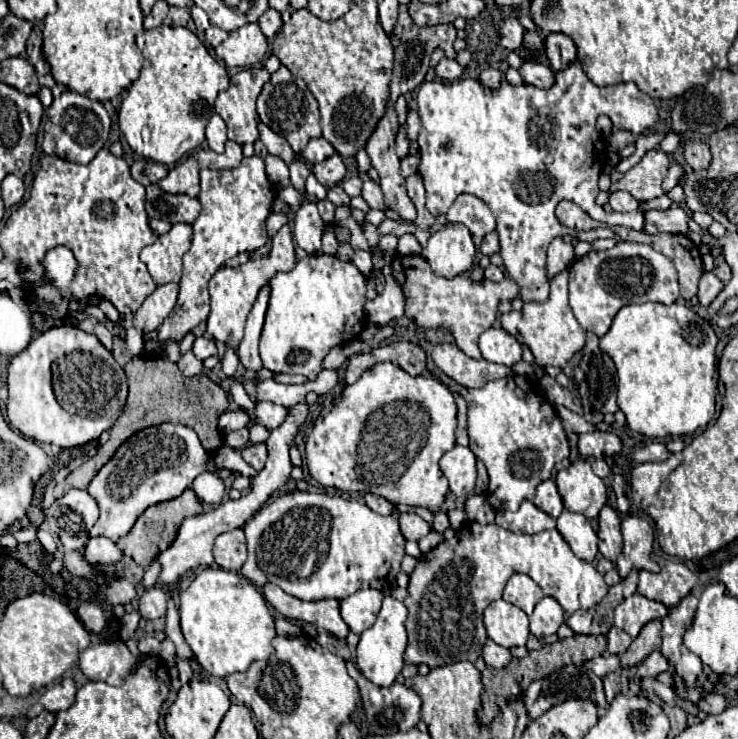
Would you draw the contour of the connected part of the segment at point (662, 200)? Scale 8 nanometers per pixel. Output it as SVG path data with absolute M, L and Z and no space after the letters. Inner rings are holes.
M663 194L662 196L655 198L653 200L647 202L640 202L639 209L643 212L651 209L666 210L670 208L671 205L672 201L668 198L666 194Z

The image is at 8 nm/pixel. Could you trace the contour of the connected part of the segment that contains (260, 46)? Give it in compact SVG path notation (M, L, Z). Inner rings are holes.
M256 22L230 32L228 38L216 46L218 58L222 58L228 68L250 68L262 62L266 50L268 40Z

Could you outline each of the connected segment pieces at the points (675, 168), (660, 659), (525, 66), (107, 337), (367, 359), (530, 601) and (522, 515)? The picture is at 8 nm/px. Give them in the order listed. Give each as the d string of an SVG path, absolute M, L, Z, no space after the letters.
M672 162L670 170L668 170L668 176L666 176L666 180L664 180L664 192L672 190L672 188L682 180L682 176L684 176L684 168L682 168L678 162Z
M654 650L646 660L642 660L636 666L636 678L640 678L640 680L644 680L644 678L656 678L656 674L666 672L666 670L670 670L666 658L658 650Z
M522 62L522 66L518 68L520 76L524 78L526 84L532 86L540 86L540 88L548 88L554 82L554 70L548 64L540 64L540 62Z
M96 324L94 334L96 334L96 338L98 338L108 350L112 350L112 332L110 332L104 324Z
M356 354L350 358L346 368L346 384L354 384L370 366L374 366L378 360L374 354Z
M514 574L506 588L504 588L504 600L508 600L510 604L522 608L528 616L532 614L534 606L544 598L542 588L526 574Z
M522 502L518 512L498 512L496 524L510 530L510 532L522 532L522 534L536 534L542 530L556 528L556 520L550 514L544 514L532 502Z

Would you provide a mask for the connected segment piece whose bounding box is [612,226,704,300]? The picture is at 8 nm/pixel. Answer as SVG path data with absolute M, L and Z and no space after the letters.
M612 226L612 230L620 240L646 242L654 250L664 254L678 270L682 298L690 300L692 296L696 296L698 280L704 274L704 270L702 270L700 252L688 236L684 234L646 234L646 232L636 232L624 226Z

